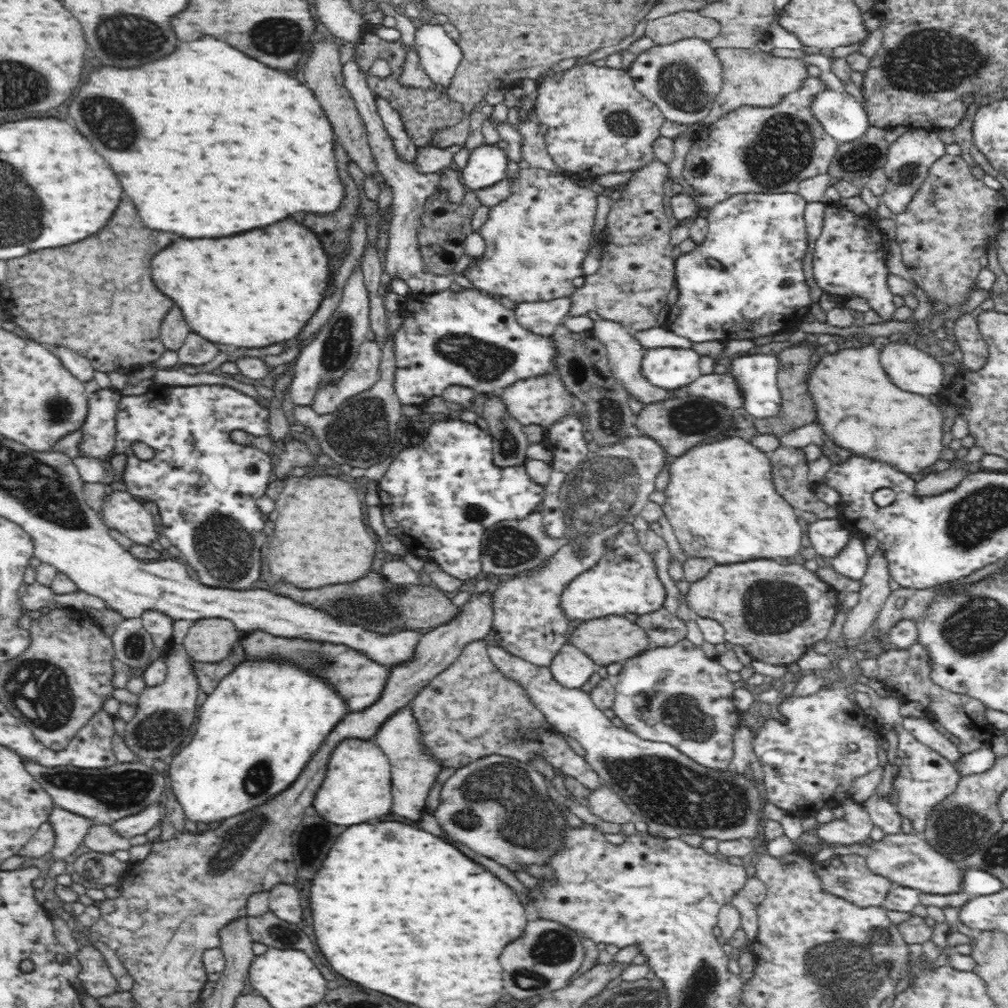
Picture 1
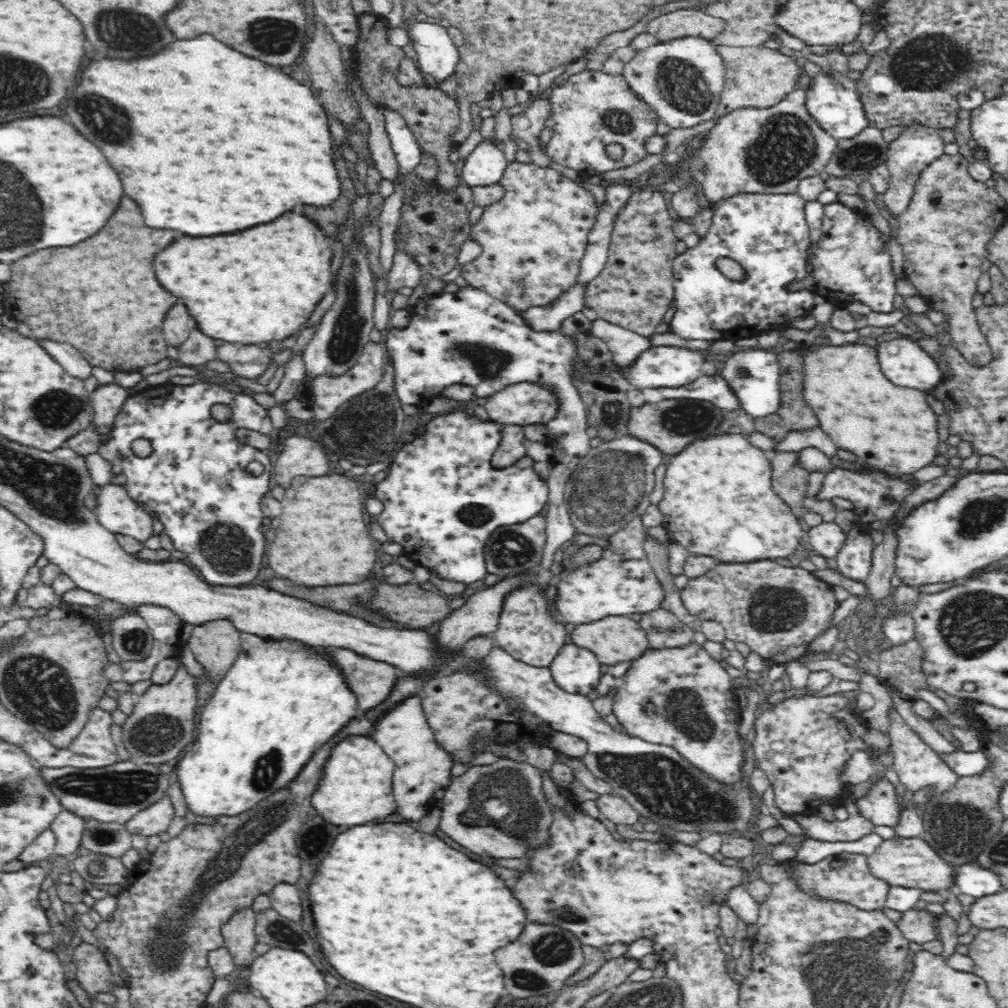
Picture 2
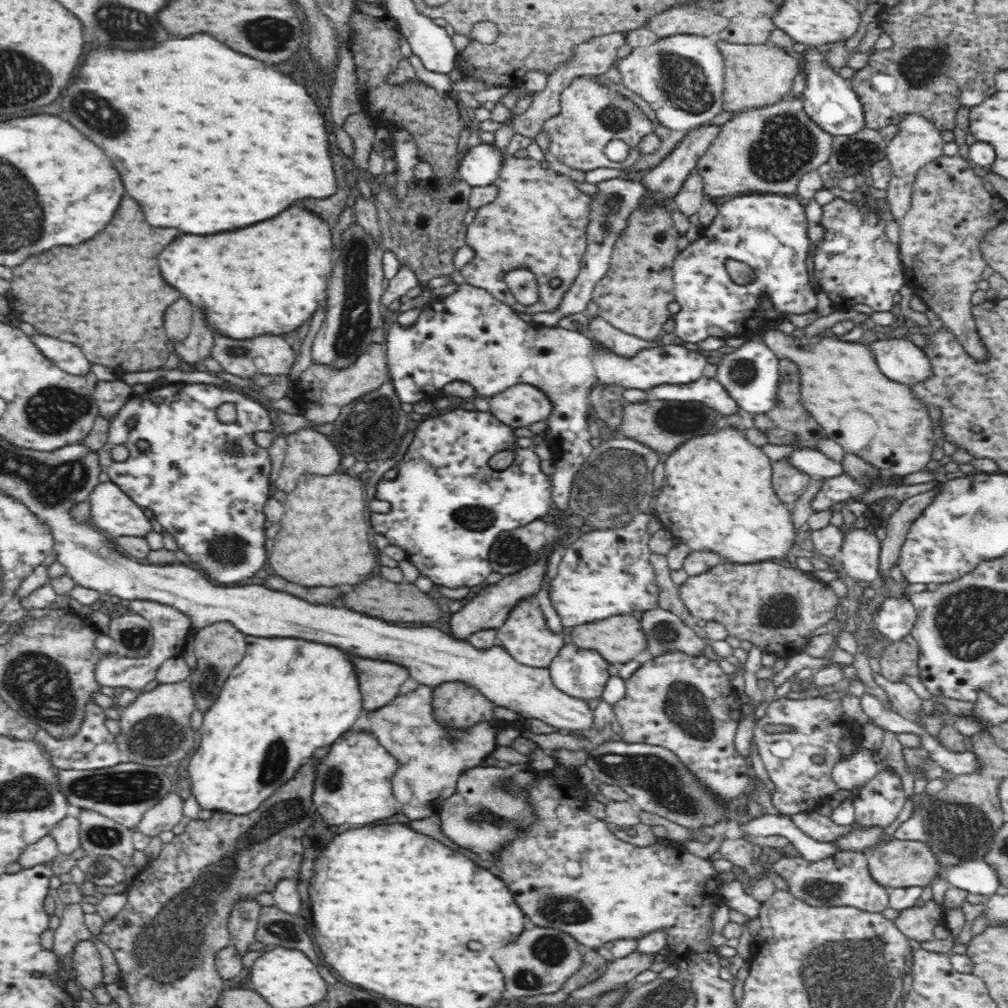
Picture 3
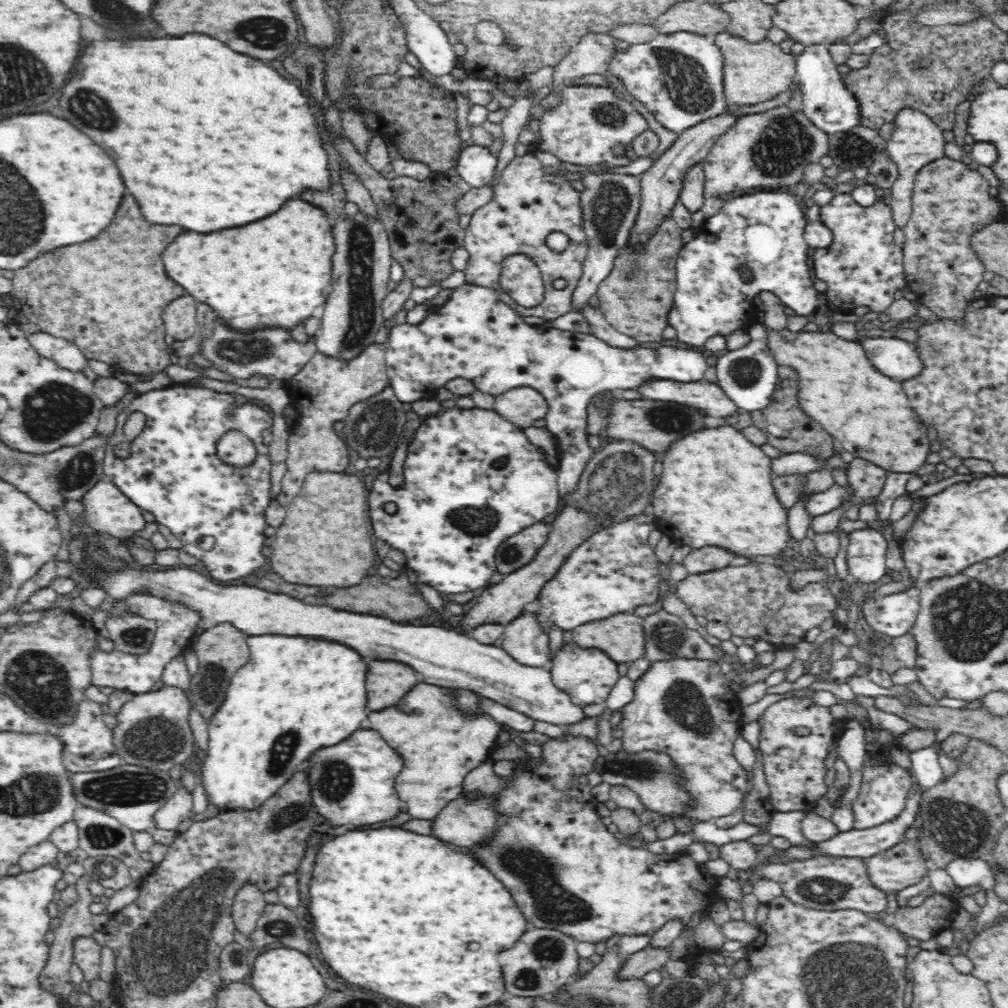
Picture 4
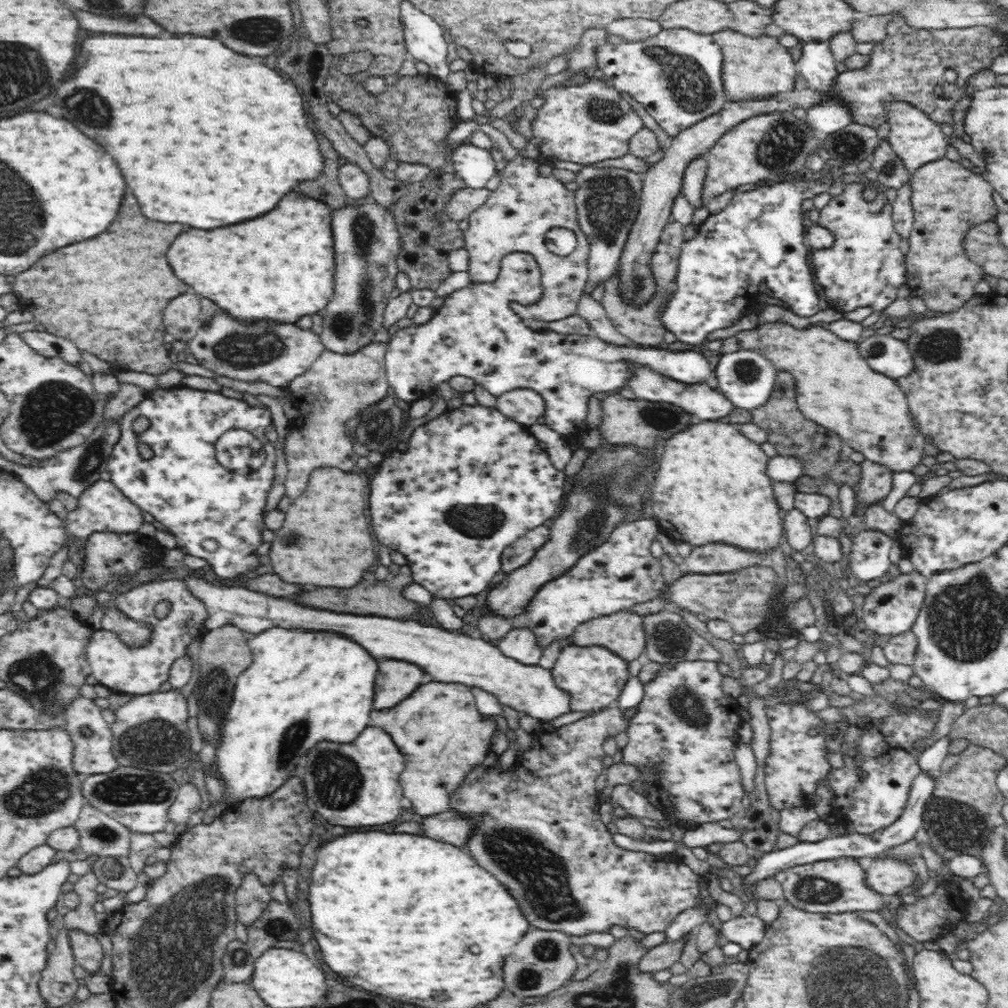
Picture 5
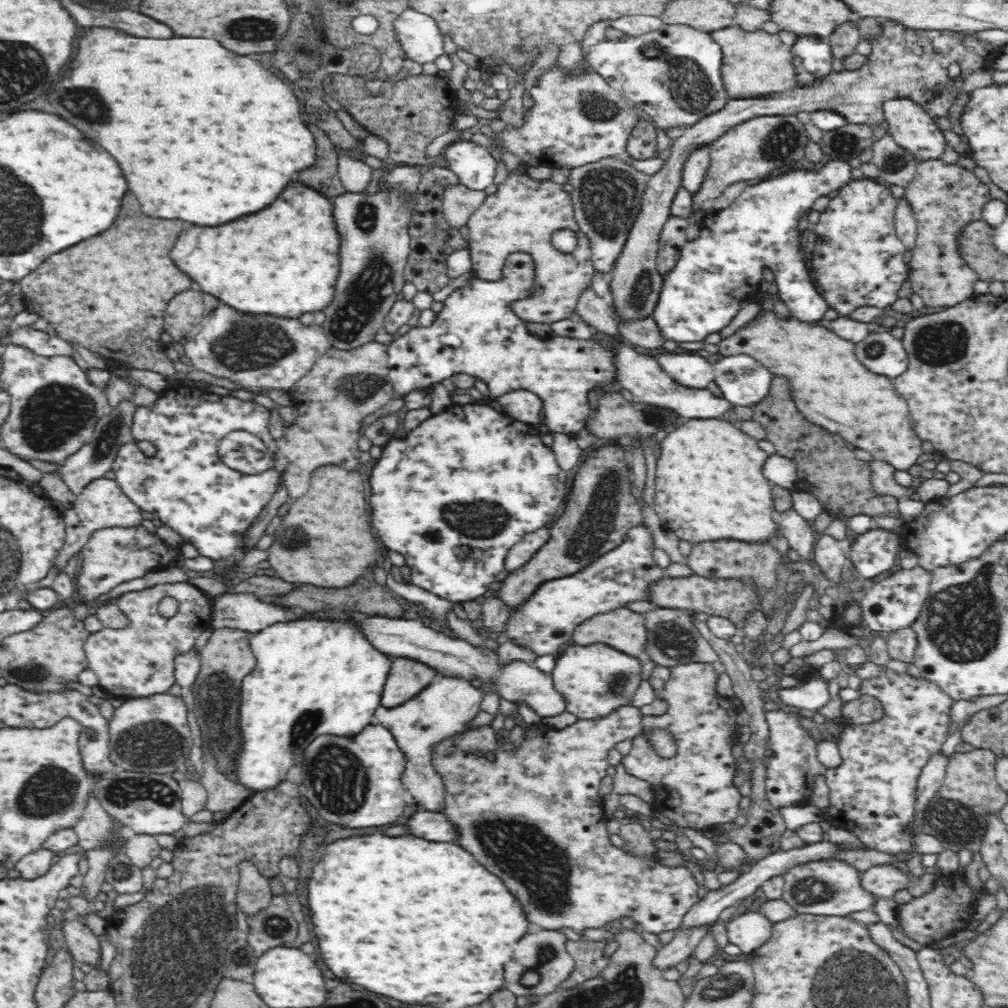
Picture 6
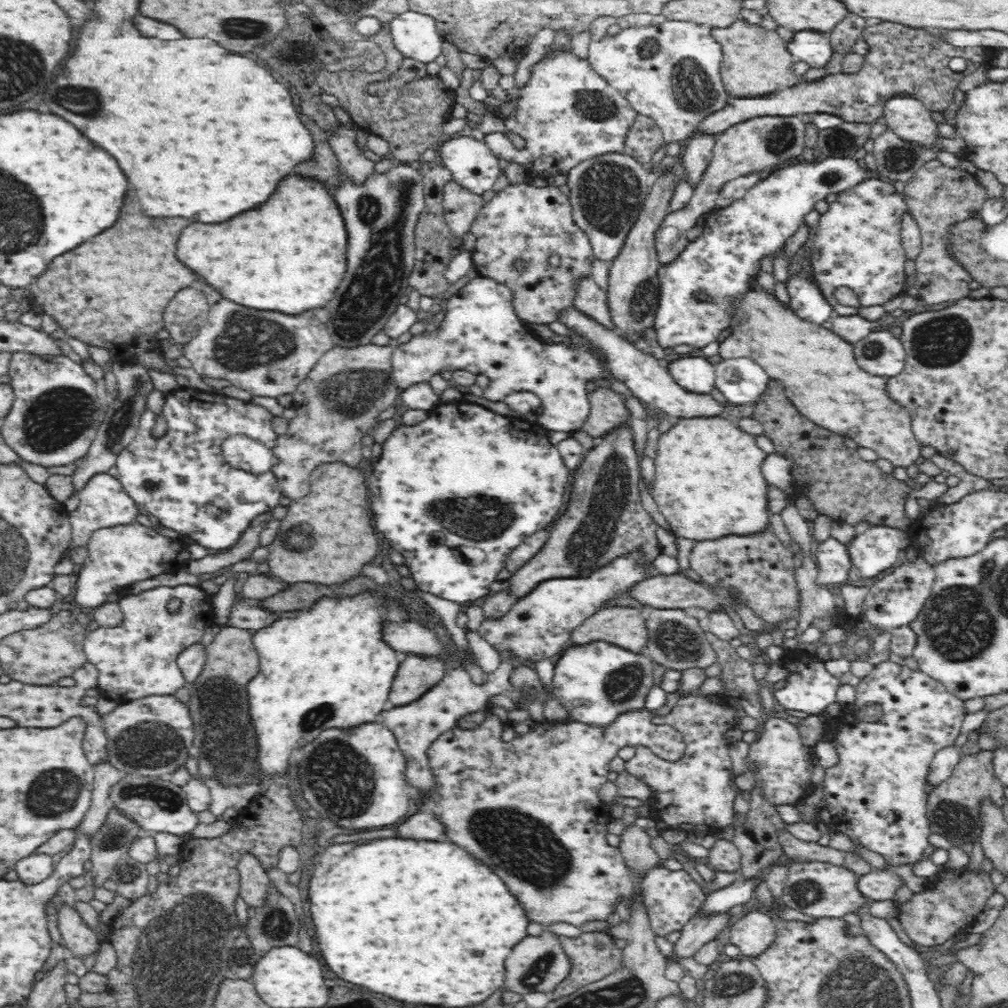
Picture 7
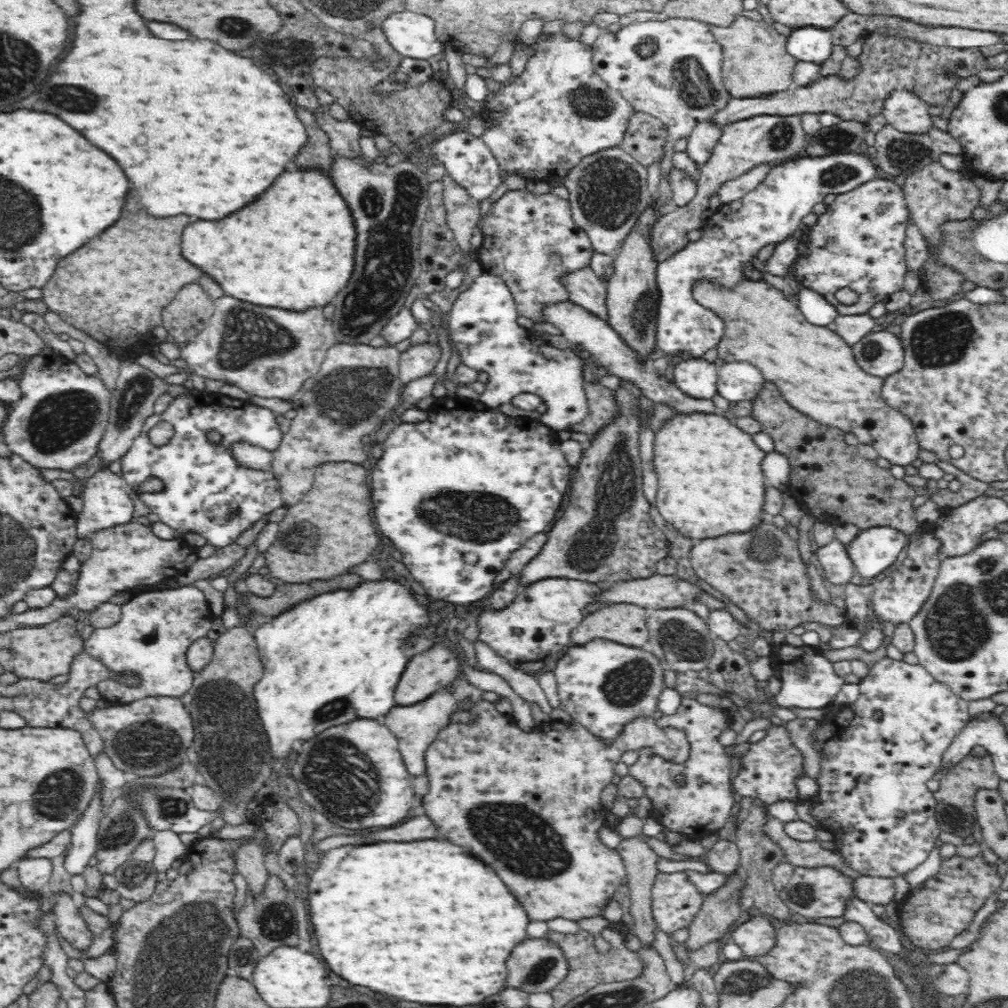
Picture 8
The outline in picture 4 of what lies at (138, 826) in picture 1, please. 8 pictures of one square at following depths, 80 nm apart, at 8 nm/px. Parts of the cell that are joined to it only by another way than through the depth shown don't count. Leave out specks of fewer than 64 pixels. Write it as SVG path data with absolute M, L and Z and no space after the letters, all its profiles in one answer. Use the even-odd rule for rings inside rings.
M178 787L174 796L154 814L154 827L164 830L175 830L181 822L184 822L194 806L192 793L185 787Z

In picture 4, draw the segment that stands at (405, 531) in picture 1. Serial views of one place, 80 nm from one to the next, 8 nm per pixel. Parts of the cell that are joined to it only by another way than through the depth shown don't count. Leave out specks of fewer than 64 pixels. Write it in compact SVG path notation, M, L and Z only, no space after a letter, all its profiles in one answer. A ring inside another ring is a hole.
M456 406L454 410L448 410L436 418L428 418L424 420L424 424L416 430L416 436L414 440L408 444L408 454L406 454L406 460L404 460L404 476L406 476L406 482L400 486L400 488L392 488L388 483L389 470L386 469L380 473L373 481L372 492L370 492L370 516L372 516L372 526L374 526L374 534L376 538L388 542L390 546L394 546L396 550L400 550L405 554L405 564L416 574L417 582L426 584L437 590L439 593L447 594L462 594L462 592L472 592L478 590L478 588L484 588L489 586L488 580L492 578L492 574L495 571L494 554L495 549L499 544L502 544L502 540L506 540L507 537L514 536L515 533L520 532L528 526L538 523L545 516L552 514L558 510L560 506L558 487L555 481L558 480L558 471L547 462L547 455L542 453L538 447L534 446L524 435L524 430L520 428L514 428L514 424L510 424L508 420L502 420L502 416L498 416L496 412L492 410L482 410L482 408L476 408L475 406L470 410L464 410ZM496 458L508 458L507 462L501 467L496 467L492 462ZM388 502L394 502L396 504L396 514L374 514L374 508L384 508L384 504Z

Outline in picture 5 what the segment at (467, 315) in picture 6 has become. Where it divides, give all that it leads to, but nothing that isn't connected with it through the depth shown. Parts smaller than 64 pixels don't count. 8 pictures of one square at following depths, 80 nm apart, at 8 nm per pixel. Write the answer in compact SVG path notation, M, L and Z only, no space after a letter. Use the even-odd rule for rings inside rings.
M470 283L466 288L458 289L445 297L443 306L435 311L432 318L422 325L410 325L398 329L386 343L385 369L389 388L394 396L408 403L423 398L422 394L432 392L436 384L449 381L455 376L465 376L476 381L493 394L500 396L516 388L529 388L536 391L545 402L546 425L567 438L574 447L574 456L564 468L564 475L570 480L575 474L582 474L595 454L594 451L581 445L580 436L586 432L586 412L588 398L594 392L608 392L618 388L628 387L633 378L633 372L638 366L650 367L650 370L664 376L670 376L679 383L702 384L708 380L711 369L706 357L698 352L669 351L656 347L643 349L612 345L595 334L564 335L548 329L542 332L532 332L524 326L522 317L518 316L507 296L492 284Z

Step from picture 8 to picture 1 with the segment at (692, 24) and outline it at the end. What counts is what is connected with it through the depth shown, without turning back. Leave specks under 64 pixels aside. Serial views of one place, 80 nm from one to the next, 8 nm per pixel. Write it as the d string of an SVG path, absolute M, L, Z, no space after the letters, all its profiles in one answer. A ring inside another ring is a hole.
M685 38L664 46L654 45L652 48L641 52L636 60L626 69L634 81L638 92L661 110L665 120L676 124L690 124L697 126L710 114L715 96L721 88L722 65L720 59L709 43L699 38Z

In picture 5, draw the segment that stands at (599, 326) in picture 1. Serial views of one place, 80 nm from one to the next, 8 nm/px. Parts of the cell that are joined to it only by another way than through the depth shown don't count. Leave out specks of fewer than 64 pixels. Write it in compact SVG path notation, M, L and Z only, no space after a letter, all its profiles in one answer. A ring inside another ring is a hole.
M582 295L577 304L577 314L588 322L591 332L598 338L612 345L632 344L629 338L618 332L618 329L610 322L602 303L592 298L592 295Z

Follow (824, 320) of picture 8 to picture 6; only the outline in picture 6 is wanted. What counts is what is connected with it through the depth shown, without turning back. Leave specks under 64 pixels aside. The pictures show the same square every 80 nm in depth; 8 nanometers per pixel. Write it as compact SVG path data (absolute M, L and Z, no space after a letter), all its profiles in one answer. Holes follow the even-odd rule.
M831 160L818 170L806 172L786 172L786 176L772 177L744 192L720 211L707 213L701 223L699 236L693 241L686 241L678 257L676 266L664 277L663 288L652 317L657 321L665 340L674 342L704 342L706 336L719 332L728 326L740 309L740 302L754 296L760 286L762 270L768 266L776 276L776 286L780 298L786 303L790 312L802 322L816 322L828 312L827 299L818 293L812 278L808 276L804 254L800 250L798 224L820 196L826 196L832 190L840 190L858 178L858 173L850 167L849 162Z

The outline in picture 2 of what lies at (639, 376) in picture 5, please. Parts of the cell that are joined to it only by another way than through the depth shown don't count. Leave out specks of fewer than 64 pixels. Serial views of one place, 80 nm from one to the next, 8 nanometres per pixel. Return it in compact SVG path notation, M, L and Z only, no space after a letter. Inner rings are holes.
M720 374L702 375L690 384L678 388L658 389L666 399L696 399L711 402L722 410L741 408L739 398L731 385Z

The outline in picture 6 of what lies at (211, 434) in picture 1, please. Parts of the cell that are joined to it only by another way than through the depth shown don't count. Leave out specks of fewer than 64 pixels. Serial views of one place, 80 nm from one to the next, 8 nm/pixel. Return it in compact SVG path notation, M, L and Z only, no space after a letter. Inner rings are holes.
M184 384L171 387L163 393L160 393L157 403L154 406L137 406L134 412L135 414L134 417L132 417L132 423L130 424L130 438L126 444L122 444L122 446L120 446L118 452L116 453L114 462L112 462L112 470L116 475L115 482L118 483L118 486L122 489L122 491L124 491L124 494L126 494L130 500L134 501L136 506L139 506L142 510L146 510L146 512L150 512L154 518L158 518L158 520L163 522L164 525L170 526L172 530L178 532L178 534L180 534L183 538L188 539L191 544L194 544L198 552L200 552L200 556L204 556L210 560L228 560L228 562L238 562L238 560L242 560L242 558L244 558L244 554L242 554L242 550L240 550L240 544L242 544L242 540L244 540L244 544L246 544L244 532L249 532L252 524L256 522L257 516L262 512L262 509L265 508L266 504L270 502L270 498L274 496L274 492L278 490L281 476L274 466L258 474L241 473L237 470L232 470L220 460L218 454L218 442L220 442L220 440L222 440L228 432L232 432L234 430L244 430L254 436L257 436L258 438L261 438L264 445L268 446L268 449L272 451L273 455L277 455L278 447L276 439L274 439L272 434L268 431L271 417L270 409L254 402L253 400L242 401L232 395L221 396L216 393L209 393L206 390L197 388L193 385ZM141 440L148 440L148 442L152 442L152 444L156 446L156 454L154 454L154 456L146 456L144 455L144 452L138 448L136 444L138 444Z

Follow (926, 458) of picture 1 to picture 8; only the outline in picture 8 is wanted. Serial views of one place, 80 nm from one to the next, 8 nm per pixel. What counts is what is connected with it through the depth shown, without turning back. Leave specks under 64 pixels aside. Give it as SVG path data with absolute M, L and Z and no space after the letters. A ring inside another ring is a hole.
M746 280L738 292L730 292L730 296L722 296L718 288L710 288L710 284L698 284L694 288L693 297L704 307L716 312L725 321L724 334L717 344L717 356L724 362L747 362L762 372L764 380L778 384L782 388L781 395L797 410L810 417L814 422L833 427L846 434L855 434L858 442L870 444L880 458L886 458L891 464L908 466L918 458L921 450L917 441L914 426L909 418L896 408L890 408L881 396L883 378L864 372L852 354L852 348L832 330L820 328L814 324L806 324L802 316L798 316L798 307L794 308L792 298L788 299L780 290L761 280Z

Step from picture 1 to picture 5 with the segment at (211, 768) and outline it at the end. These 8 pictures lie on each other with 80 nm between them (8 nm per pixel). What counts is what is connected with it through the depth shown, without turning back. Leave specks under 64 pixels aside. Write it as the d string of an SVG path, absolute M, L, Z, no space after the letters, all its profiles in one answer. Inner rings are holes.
M272 628L272 630L268 630L268 631L265 631L265 632L262 632L262 634L258 634L258 636L249 636L249 637L248 637L248 643L249 643L249 648L250 648L250 651L251 651L251 654L252 654L252 655L253 655L253 662L252 662L252 665L251 665L251 666L250 666L250 667L248 667L248 668L246 668L246 670L244 670L244 671L242 671L242 674L240 674L240 676L238 676L238 678L236 678L236 680L237 680L237 682L236 682L236 685L235 685L235 690L234 690L234 693L233 693L233 700L232 700L232 704L230 704L230 708L228 708L228 714L226 714L226 716L224 716L224 722L222 722L222 740L220 740L220 746L218 746L218 748L216 748L216 758L218 758L218 760L216 760L216 766L218 766L218 774L220 774L220 778L222 778L222 780L220 780L220 782L222 782L222 799L223 799L223 788L224 788L224 787L225 787L225 786L228 786L228 794L230 794L230 796L232 796L232 800L234 800L234 802L240 802L240 800L244 800L244 802L245 802L245 800L246 800L246 799L261 799L261 798L262 798L262 797L263 797L263 796L268 796L268 795L271 795L271 794L272 794L272 793L273 793L273 792L274 792L274 791L277 791L277 790L278 790L278 788L280 788L280 787L281 787L281 786L282 786L282 785L283 785L283 784L284 784L284 783L285 783L285 782L286 782L286 781L287 781L287 780L288 780L288 779L289 779L289 778L290 778L290 777L291 777L291 776L295 776L295 774L294 774L294 771L295 771L295 770L294 770L294 766L296 766L296 756L304 756L304 754L306 754L306 752L308 752L308 750L310 750L310 748L312 748L312 746L314 746L314 744L316 744L316 742L320 742L320 740L332 740L332 742L350 742L350 740L354 740L354 736L358 736L358 732L362 732L362 728L366 728L366 726L368 726L368 724L370 724L370 712L372 712L372 708L374 708L374 672L376 672L376 670L378 670L378 662L376 662L376 660L374 660L374 658L372 658L372 656L370 656L370 654L368 654L368 652L366 652L366 650L364 650L364 648L362 648L362 646L360 646L360 644L354 644L354 640L346 640L346 636L330 636L330 632L290 632L290 630L286 630L286 628Z

